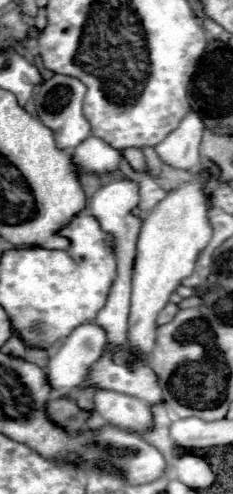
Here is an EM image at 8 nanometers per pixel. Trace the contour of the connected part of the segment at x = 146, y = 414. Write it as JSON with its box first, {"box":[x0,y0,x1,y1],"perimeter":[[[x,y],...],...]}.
{"box":[94,390,154,432],"perimeter":[[[98,390],[94,392],[94,410],[108,422],[118,428],[148,432],[154,428],[152,410],[144,400],[126,396],[120,392]]]}

